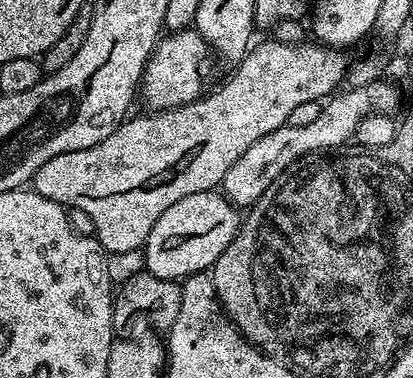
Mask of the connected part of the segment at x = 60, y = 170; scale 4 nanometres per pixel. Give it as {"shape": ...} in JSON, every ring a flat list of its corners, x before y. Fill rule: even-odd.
{"shape":[[268,38,263,44,263,88,235,88,234,82,227,80,223,88,208,91,192,104,151,110,146,113,148,116,132,115,115,128,109,138,97,142,97,146,49,158,49,162,37,170,33,190,68,210,76,208,81,215,88,216,95,227,93,235,104,252,140,250,149,238,149,230,153,230,153,222,157,222,173,202,181,202,181,198,189,198,189,194,218,189,229,166,233,166,257,138,265,138,265,134,284,127,289,114,293,114,293,109,301,106,301,102,330,97,340,87,338,84,344,83,347,74,349,60,343,56,346,55,340,49,318,42,286,44]]}

